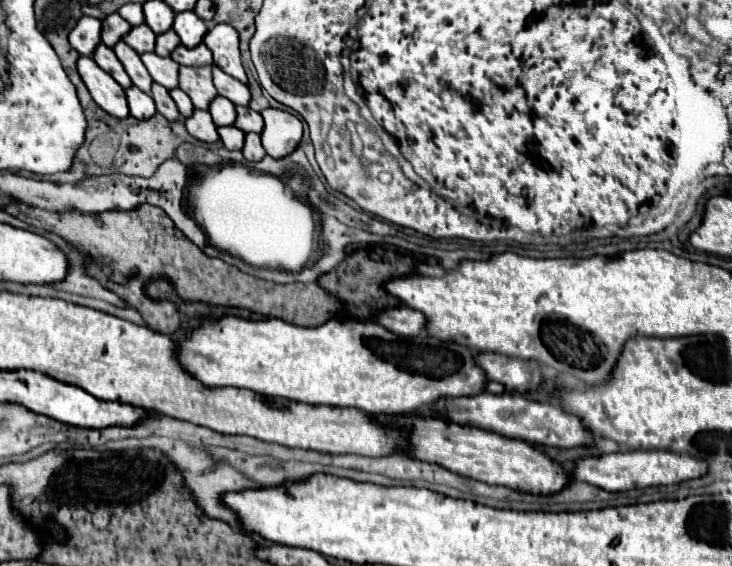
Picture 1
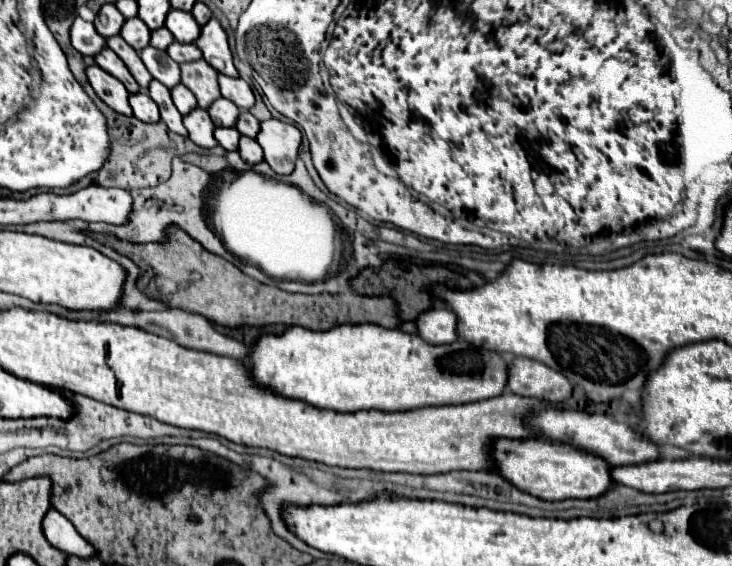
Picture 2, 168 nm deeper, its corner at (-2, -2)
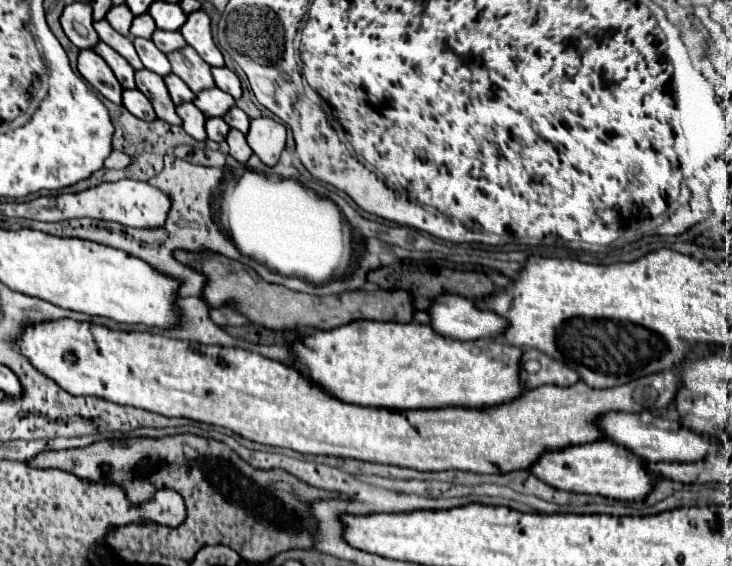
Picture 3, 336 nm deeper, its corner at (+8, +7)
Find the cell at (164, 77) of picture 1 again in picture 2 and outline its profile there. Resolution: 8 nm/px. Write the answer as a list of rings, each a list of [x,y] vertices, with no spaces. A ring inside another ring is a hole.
[[[148,46],[140,52],[140,58],[146,64],[148,72],[166,88],[174,88],[180,82],[180,66],[174,60],[170,60],[170,56],[164,50]]]

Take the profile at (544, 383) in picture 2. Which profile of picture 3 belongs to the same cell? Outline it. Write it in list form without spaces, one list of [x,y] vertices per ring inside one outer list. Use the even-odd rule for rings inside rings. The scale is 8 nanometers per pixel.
[[[524,351],[524,359],[522,361],[530,361],[530,359],[536,359],[540,363],[540,371],[538,373],[528,373],[524,367],[520,369],[520,379],[522,383],[526,385],[526,389],[532,389],[532,387],[540,387],[540,385],[560,385],[560,387],[568,387],[568,385],[574,385],[580,375],[576,371],[572,371],[568,365],[562,365],[560,361],[544,355],[542,351]]]

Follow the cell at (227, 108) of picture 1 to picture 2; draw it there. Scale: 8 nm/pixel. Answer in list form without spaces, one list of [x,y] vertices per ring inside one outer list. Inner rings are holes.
[[[218,98],[218,100],[208,108],[208,114],[210,114],[210,118],[212,118],[212,122],[214,122],[216,126],[232,126],[232,122],[238,120],[240,108],[238,108],[234,102],[226,100],[226,98]]]

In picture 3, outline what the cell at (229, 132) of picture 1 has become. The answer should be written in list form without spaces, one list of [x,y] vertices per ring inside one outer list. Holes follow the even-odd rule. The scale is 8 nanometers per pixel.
[[[206,119],[206,133],[208,133],[208,139],[216,141],[216,143],[222,143],[228,135],[230,127],[224,123],[224,119]]]

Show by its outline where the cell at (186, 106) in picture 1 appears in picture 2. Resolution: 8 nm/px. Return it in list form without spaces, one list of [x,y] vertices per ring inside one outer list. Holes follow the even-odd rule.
[[[178,84],[178,86],[172,90],[172,100],[174,100],[174,104],[176,104],[176,108],[180,110],[182,116],[186,116],[190,110],[194,110],[194,108],[198,106],[194,94],[192,94],[184,84]]]

